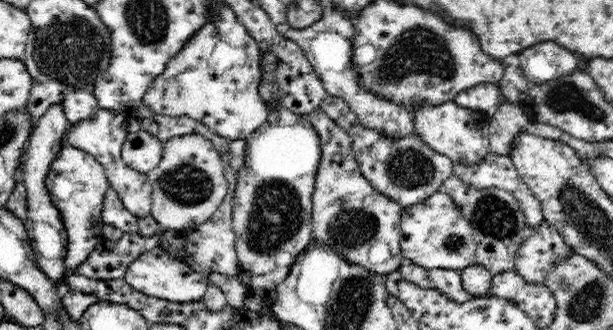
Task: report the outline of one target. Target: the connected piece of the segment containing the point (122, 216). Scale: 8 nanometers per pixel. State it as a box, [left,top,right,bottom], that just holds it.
[101,187,139,234]

